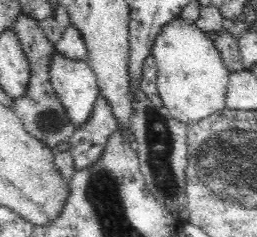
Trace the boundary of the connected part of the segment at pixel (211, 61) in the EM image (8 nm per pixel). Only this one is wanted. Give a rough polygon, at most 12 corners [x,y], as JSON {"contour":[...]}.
{"contour":[[175,17],[151,54],[163,106],[189,125],[226,109],[230,71]]}

